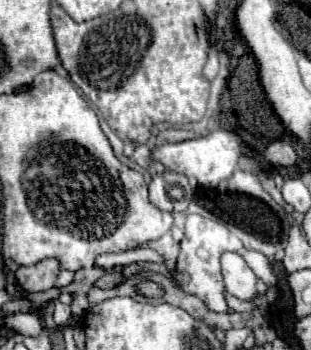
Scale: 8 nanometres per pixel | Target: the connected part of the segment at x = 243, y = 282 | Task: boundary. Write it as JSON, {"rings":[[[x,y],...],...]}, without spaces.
{"rings":[[[222,254],[222,276],[226,290],[240,300],[252,300],[256,296],[256,274],[240,254]]]}

